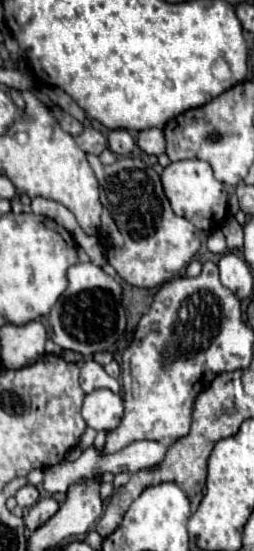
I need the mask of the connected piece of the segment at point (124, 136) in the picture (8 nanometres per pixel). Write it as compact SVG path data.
M124 129L110 131L110 135L108 135L108 147L116 155L130 155L132 149L134 149L134 145L136 145L134 137L128 131L124 131Z

